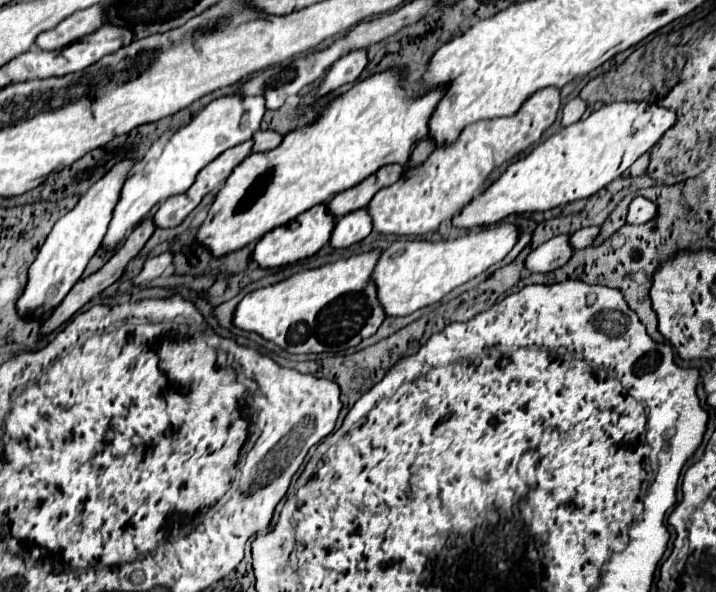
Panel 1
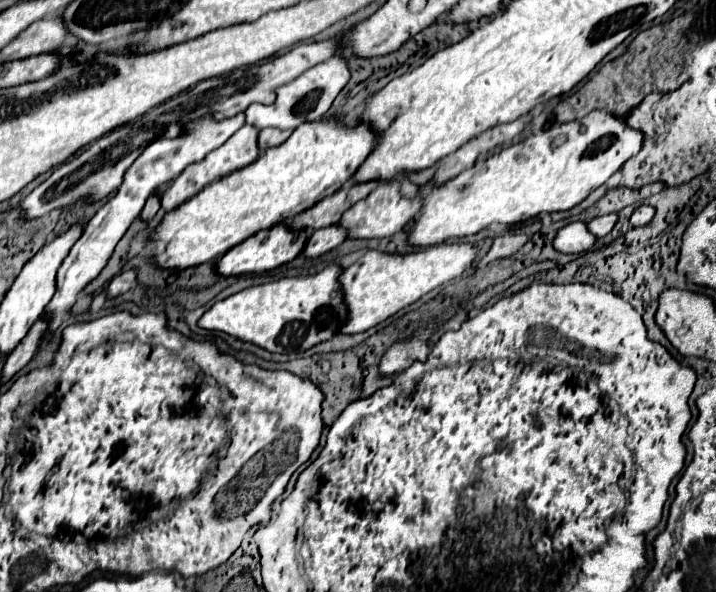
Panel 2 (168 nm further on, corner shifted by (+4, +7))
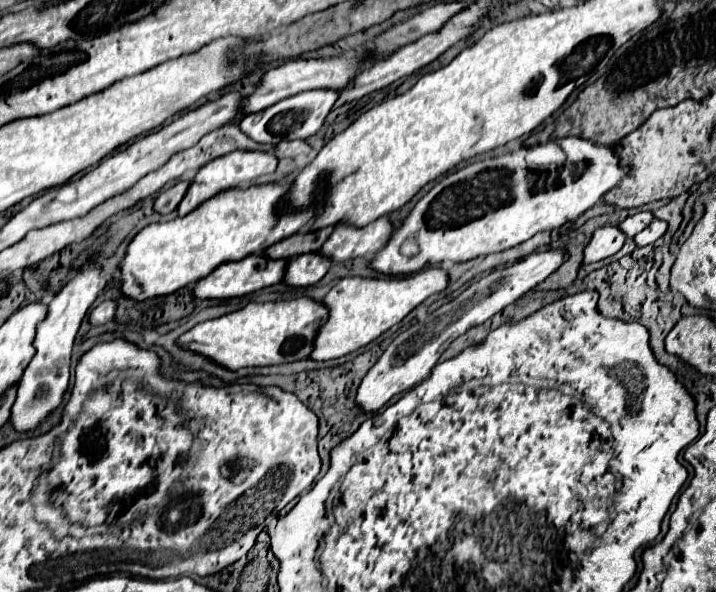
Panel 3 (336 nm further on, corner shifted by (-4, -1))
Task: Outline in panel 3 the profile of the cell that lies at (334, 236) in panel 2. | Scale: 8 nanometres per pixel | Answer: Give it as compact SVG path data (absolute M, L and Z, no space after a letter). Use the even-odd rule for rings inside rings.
M322 253L300 255L290 261L284 281L292 287L310 287L328 273L330 265L330 257L322 257Z

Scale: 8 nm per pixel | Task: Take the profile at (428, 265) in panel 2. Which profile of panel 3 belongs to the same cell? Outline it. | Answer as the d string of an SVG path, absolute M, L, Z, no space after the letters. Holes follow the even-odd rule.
M430 267L410 275L386 277L386 279L376 279L376 277L340 279L338 285L334 285L330 293L322 299L330 309L330 317L326 325L318 331L314 353L310 357L316 361L336 359L368 345L384 331L388 331L392 325L400 323L422 301L444 291L446 287L448 287L448 271L440 267Z

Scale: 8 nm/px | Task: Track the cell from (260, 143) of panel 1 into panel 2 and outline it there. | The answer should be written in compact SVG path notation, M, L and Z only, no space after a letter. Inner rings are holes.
M262 129L260 137L258 137L258 145L260 149L270 149L270 147L278 147L282 145L292 131L282 131L282 129Z

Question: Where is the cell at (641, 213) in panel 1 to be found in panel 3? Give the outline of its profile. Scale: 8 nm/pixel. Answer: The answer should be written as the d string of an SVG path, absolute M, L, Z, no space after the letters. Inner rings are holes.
M654 219L652 225L648 225L644 231L640 231L634 241L636 245L648 245L648 243L654 243L656 239L660 239L668 229L668 223L666 221L660 221L660 219Z

